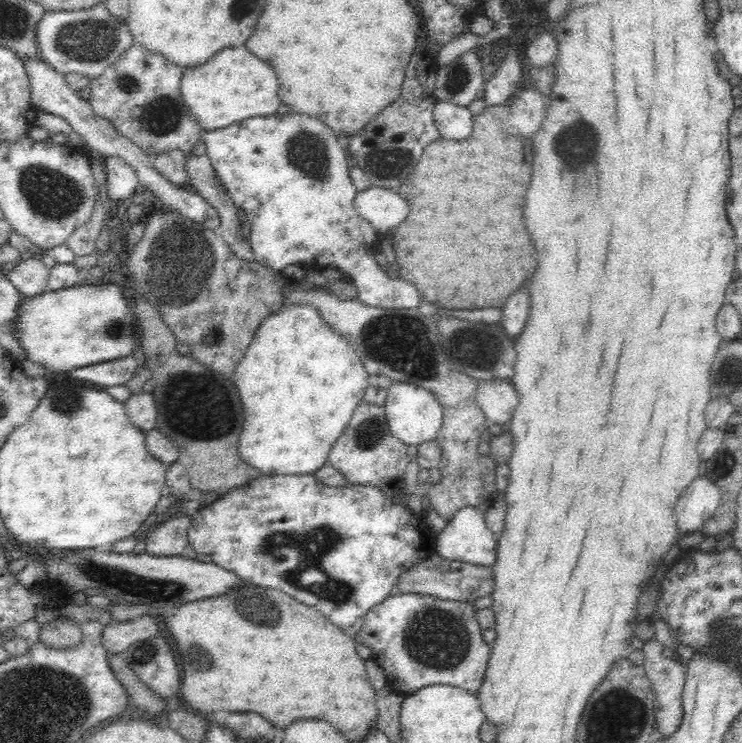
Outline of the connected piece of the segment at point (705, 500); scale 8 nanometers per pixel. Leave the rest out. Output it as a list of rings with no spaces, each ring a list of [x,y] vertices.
[[[706,476],[691,482],[678,497],[674,512],[678,529],[683,535],[699,532],[702,524],[719,508],[719,488]]]

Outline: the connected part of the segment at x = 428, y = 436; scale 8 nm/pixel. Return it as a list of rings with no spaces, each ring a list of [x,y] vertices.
[[[392,383],[387,388],[383,408],[390,432],[407,445],[422,444],[436,439],[443,421],[441,404],[425,388],[408,383]]]

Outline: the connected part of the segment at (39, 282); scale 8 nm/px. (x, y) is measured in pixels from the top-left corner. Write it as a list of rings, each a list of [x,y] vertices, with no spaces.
[[[38,257],[21,261],[10,272],[6,272],[9,281],[17,292],[24,297],[35,297],[48,291],[49,270]]]

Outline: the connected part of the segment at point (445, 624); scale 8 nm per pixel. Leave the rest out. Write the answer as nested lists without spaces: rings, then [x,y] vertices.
[[[396,593],[364,616],[364,624],[353,636],[353,641],[366,657],[382,668],[387,686],[396,692],[409,694],[424,686],[444,684],[475,694],[484,680],[490,645],[482,640],[481,628],[478,627],[474,612],[476,610],[467,606],[466,601],[444,600],[426,594]]]

